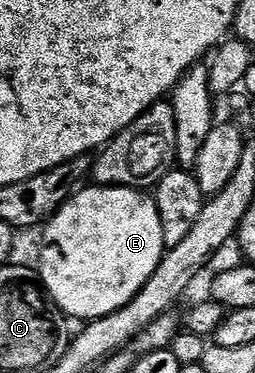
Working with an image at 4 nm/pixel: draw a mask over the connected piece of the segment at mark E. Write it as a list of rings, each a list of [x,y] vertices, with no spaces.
[[[87,185],[76,190],[47,220],[43,227],[41,261],[37,270],[43,281],[43,290],[50,295],[64,315],[72,320],[90,321],[124,307],[143,288],[145,281],[153,277],[164,254],[161,217],[150,194],[133,187]]]

